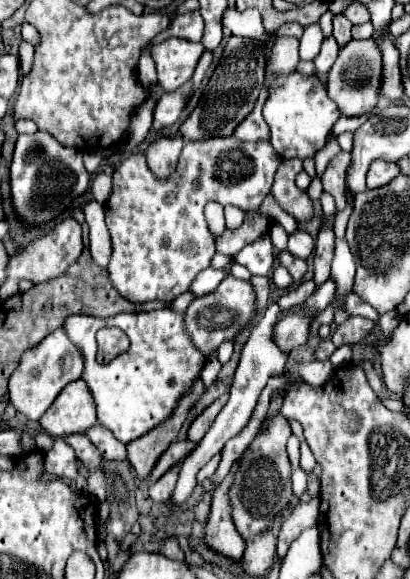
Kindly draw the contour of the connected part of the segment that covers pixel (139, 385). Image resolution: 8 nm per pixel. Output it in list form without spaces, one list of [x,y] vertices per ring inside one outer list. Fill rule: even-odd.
[[[155,309],[147,313],[119,313],[107,319],[69,315],[63,323],[63,329],[83,355],[85,369],[81,379],[87,383],[95,399],[97,421],[107,427],[121,443],[129,443],[145,435],[155,425],[165,421],[175,409],[179,397],[191,387],[193,377],[201,373],[205,363],[205,355],[201,355],[183,333],[183,315],[169,309]],[[99,327],[119,327],[131,339],[129,349],[117,355],[107,365],[99,365],[95,361],[95,333],[99,331]]]

